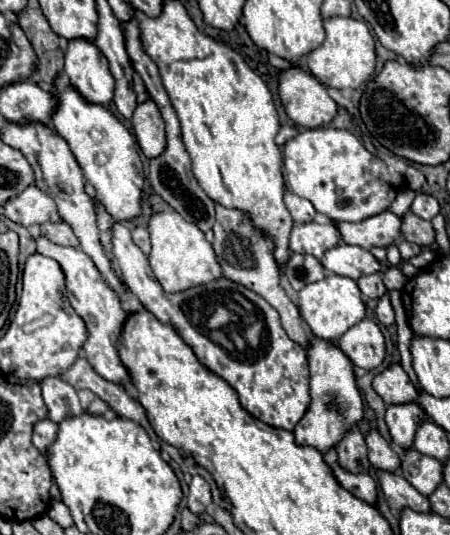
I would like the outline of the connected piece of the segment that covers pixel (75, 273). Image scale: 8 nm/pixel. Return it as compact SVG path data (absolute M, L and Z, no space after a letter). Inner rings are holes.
M42 236L36 240L36 246L38 246L40 254L50 256L56 262L60 262L60 266L62 266L62 270L66 274L68 300L70 300L72 308L82 316L82 320L86 322L86 328L88 328L88 340L84 344L84 356L86 356L86 360L108 382L128 384L130 382L128 368L120 362L120 356L118 356L118 340L120 340L122 326L126 322L126 312L120 306L120 298L102 280L98 268L94 266L94 262L90 260L90 256L84 254L82 250L78 250L78 248L64 248L64 246L52 244L50 240L46 240Z

